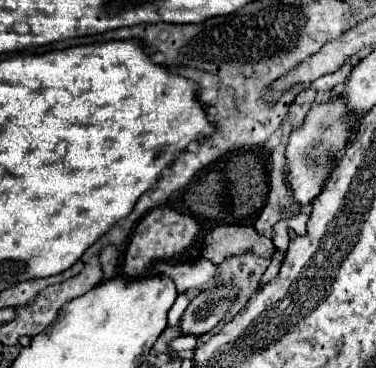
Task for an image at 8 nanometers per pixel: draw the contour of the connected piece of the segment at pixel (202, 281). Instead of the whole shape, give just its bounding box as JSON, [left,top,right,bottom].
[155,258,219,292]

